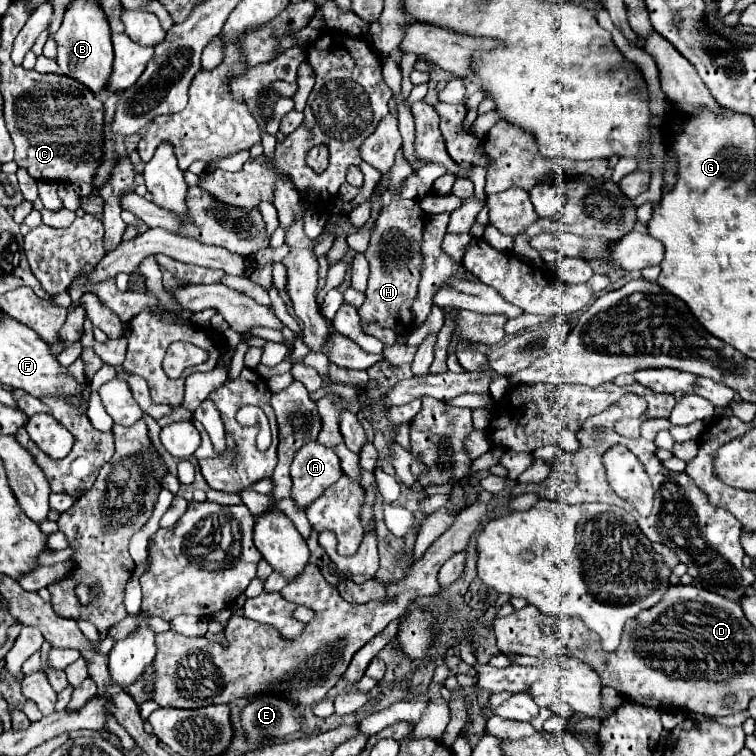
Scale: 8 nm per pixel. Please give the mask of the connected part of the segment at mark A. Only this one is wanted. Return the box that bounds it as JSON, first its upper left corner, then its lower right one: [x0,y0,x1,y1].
[291,441,343,507]

